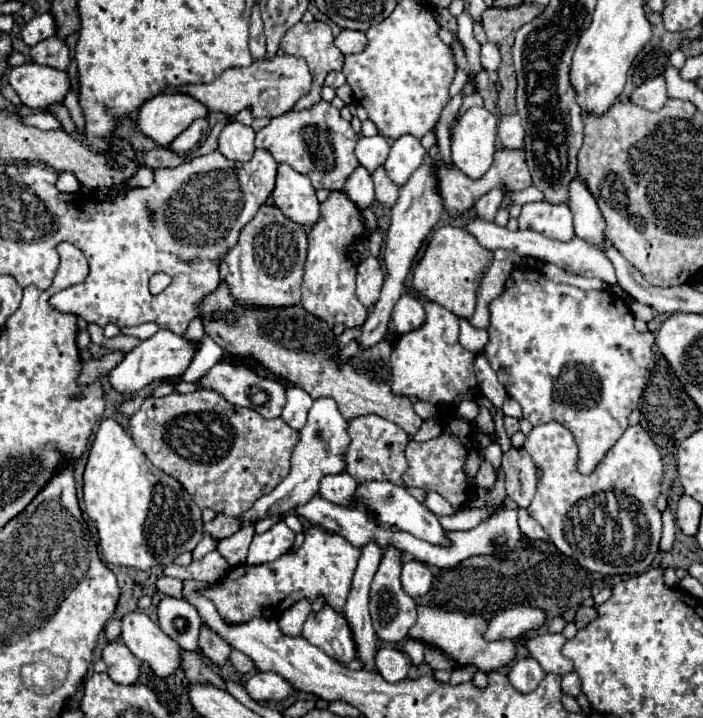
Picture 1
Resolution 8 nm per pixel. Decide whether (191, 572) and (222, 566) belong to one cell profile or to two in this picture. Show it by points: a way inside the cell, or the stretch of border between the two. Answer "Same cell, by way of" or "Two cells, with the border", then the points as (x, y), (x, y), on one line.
Same cell, by way of (199, 576)

